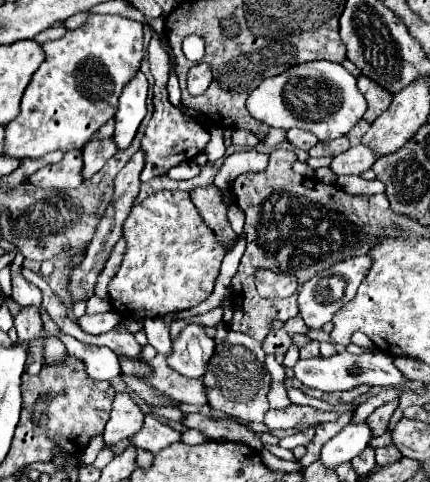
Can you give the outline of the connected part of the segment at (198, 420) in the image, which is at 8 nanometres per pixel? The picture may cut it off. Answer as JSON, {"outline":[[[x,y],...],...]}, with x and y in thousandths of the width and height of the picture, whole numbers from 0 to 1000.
{"outline":[[[437,859],[428,871],[428,884],[465,892],[470,900],[484,905],[484,913],[516,913],[521,909],[535,917],[563,917],[563,921],[600,934],[600,938],[614,929],[614,921],[605,917],[605,909],[586,892],[563,888],[558,880],[521,871],[521,867],[493,871],[493,867],[479,867],[465,859]]]}

